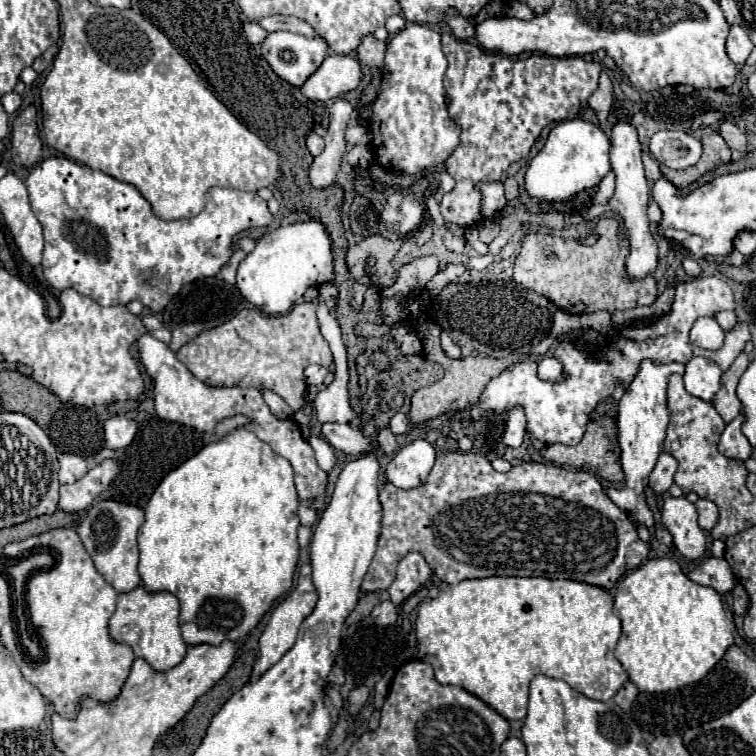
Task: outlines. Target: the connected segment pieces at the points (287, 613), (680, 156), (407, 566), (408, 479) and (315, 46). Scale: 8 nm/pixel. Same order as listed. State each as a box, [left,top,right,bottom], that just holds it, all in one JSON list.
[[251,565,317,679],[649,131,701,169],[389,553,431,605],[385,441,437,489],[261,31,327,87]]

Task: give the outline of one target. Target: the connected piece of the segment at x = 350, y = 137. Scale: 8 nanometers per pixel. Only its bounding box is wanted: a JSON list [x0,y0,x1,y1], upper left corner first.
[345,125,371,145]

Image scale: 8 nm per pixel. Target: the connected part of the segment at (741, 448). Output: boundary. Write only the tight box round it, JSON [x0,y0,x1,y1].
[719,415,751,461]

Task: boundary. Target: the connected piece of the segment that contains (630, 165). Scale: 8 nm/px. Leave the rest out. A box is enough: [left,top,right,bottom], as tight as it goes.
[585,119,657,279]

